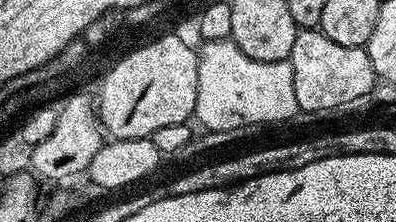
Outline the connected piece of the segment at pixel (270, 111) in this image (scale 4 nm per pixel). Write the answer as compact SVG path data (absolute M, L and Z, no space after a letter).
M211 39L203 42L198 51L198 92L196 93L196 105L194 106L194 115L203 123L205 130L218 131L218 130L232 130L236 126L252 125L253 123L263 123L271 125L271 123L282 123L285 119L288 121L293 120L295 115L299 113L298 102L296 101L296 85L292 85L292 65L289 59L284 61L256 61L252 57L248 57L248 53L241 51L234 43L233 39Z

